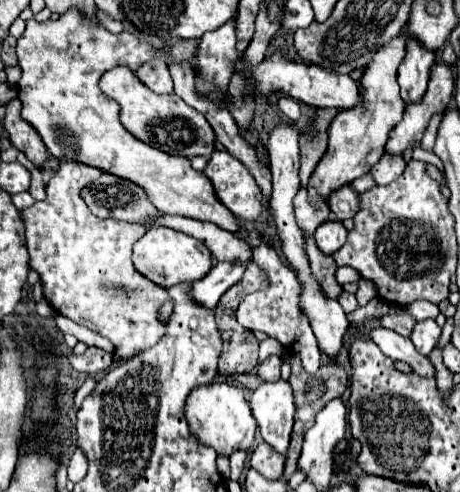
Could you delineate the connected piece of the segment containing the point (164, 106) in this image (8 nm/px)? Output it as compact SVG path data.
M113 67L103 73L99 87L105 95L115 99L121 105L121 123L141 141L153 145L169 155L181 157L209 157L215 151L215 131L209 127L205 117L189 107L181 97L173 95L157 95L151 89L143 87L135 77L133 71L127 67Z

